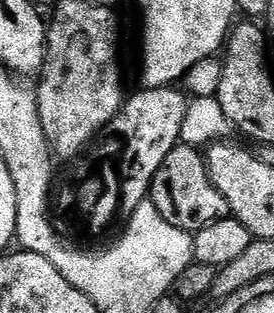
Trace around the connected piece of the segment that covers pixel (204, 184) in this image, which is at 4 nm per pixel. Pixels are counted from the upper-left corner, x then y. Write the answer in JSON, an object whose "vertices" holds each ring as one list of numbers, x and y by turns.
{"vertices":[[178,143,168,150,160,158,161,163,156,166,157,173,153,176,153,184,151,186,151,200,154,207,159,211,159,215,163,215,163,219,167,219,167,223,171,223,171,227,179,227,185,233,190,235,198,233,203,227,207,227,211,223,221,221,224,217,230,216,229,204,227,199,223,199,223,195,215,187,215,183,209,174,209,163,204,152,201,153,196,144]]}

